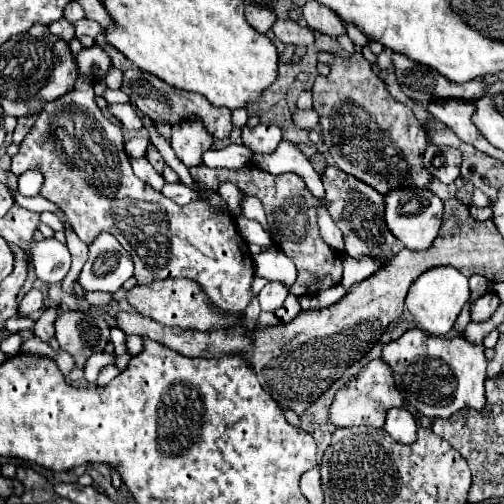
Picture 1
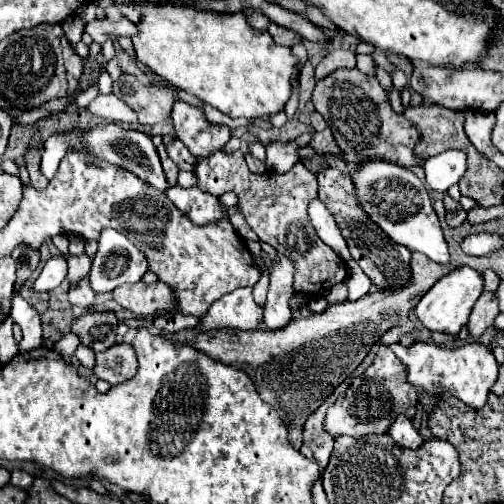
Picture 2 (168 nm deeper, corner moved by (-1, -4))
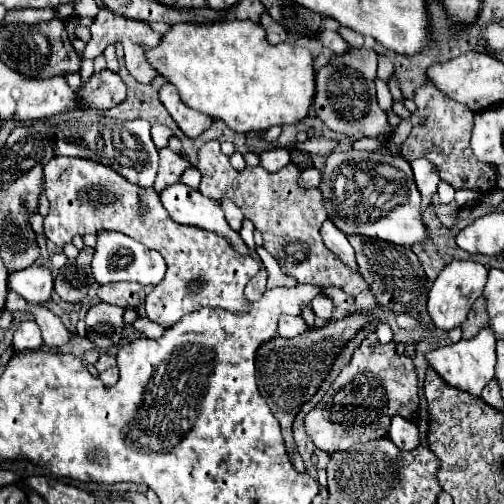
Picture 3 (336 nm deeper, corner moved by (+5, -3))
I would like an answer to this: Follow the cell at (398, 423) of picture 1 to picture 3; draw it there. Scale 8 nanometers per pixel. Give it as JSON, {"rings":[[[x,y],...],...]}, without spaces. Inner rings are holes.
{"rings":[[[393,416],[391,420],[391,428],[389,428],[389,438],[393,440],[393,444],[399,448],[399,450],[415,450],[419,446],[419,430],[417,430],[417,424],[407,420],[407,418],[401,418],[401,416]]]}

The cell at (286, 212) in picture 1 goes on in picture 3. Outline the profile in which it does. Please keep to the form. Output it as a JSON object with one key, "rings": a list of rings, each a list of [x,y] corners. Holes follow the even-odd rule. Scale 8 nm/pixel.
{"rings":[[[211,140],[207,144],[201,146],[199,150],[199,166],[197,170],[201,172],[201,192],[209,198],[229,198],[233,200],[233,204],[237,208],[241,208],[241,212],[255,224],[255,228],[263,234],[263,248],[277,260],[277,264],[281,266],[281,270],[287,276],[293,276],[299,284],[313,284],[319,288],[341,288],[343,292],[357,296],[359,292],[363,292],[367,288],[365,280],[361,280],[361,276],[357,272],[349,272],[349,268],[345,268],[341,264],[341,260],[337,260],[331,252],[325,252],[325,246],[321,244],[321,236],[319,236],[319,228],[323,224],[325,216],[325,208],[321,206],[321,194],[317,190],[305,190],[297,184],[297,176],[299,176],[299,168],[295,164],[287,164],[285,168],[281,168],[279,172],[265,172],[261,166],[255,168],[245,168],[241,172],[237,172],[231,164],[229,158],[221,152],[219,142]]]}

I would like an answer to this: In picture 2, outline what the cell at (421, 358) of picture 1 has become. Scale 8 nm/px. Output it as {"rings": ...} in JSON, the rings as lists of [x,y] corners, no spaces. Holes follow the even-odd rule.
{"rings":[[[417,341],[409,347],[403,347],[401,343],[393,343],[389,348],[395,353],[395,357],[405,365],[407,369],[407,381],[415,387],[427,393],[431,399],[435,395],[449,391],[453,397],[461,399],[465,405],[473,409],[481,409],[487,403],[487,395],[497,379],[497,361],[485,345],[479,343],[467,343],[457,349],[443,349],[435,343],[423,343]]]}

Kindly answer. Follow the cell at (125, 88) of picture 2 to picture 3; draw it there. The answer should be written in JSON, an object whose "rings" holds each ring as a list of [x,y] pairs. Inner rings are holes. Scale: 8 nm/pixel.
{"rings":[[[111,70],[95,72],[91,78],[83,80],[83,88],[77,90],[77,102],[85,108],[107,110],[125,100],[125,84],[119,74]]]}

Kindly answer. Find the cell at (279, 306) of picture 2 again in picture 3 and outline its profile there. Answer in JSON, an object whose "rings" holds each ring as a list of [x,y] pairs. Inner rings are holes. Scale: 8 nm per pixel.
{"rings":[[[281,316],[277,334],[283,338],[293,338],[303,334],[305,330],[309,330],[309,324],[301,316]]]}

